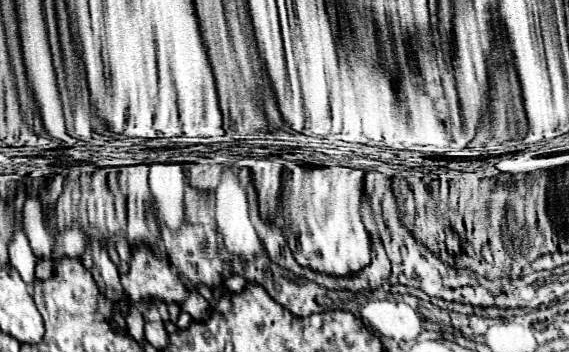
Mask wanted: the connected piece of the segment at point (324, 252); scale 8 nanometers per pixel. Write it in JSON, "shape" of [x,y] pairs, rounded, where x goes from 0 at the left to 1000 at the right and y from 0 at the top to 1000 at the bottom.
{"shape":[[[513,463],[499,474],[496,491],[496,582],[503,628],[517,611],[527,673],[517,679],[510,651],[499,651],[503,685],[513,707],[520,741],[541,764],[555,764],[555,776],[583,776],[583,787],[619,787],[619,776],[633,776],[640,753],[650,741],[650,696],[647,696],[647,656],[636,634],[633,611],[633,565],[640,548],[640,486],[615,480],[615,474],[541,474],[527,463]]]}

